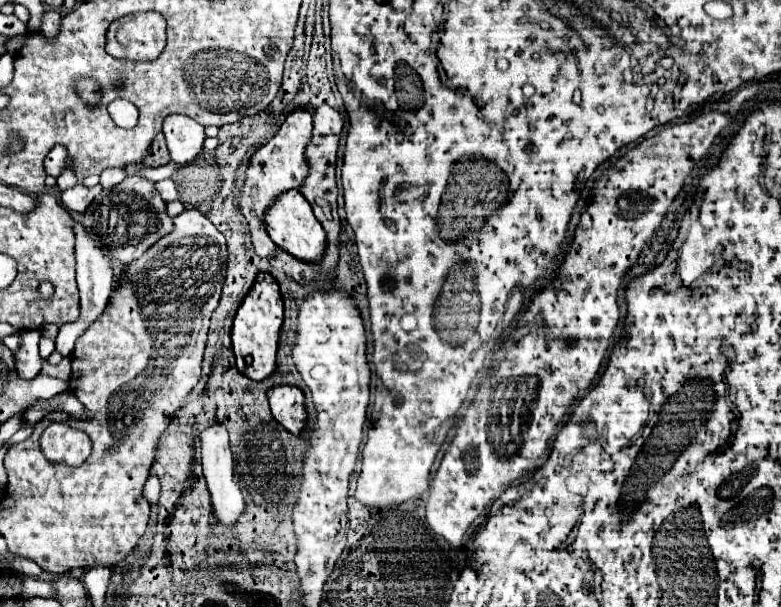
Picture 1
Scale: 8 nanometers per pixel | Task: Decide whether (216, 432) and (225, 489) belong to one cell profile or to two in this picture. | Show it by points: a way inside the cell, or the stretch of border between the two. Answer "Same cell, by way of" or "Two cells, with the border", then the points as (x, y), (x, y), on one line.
Same cell, by way of (212, 459)

